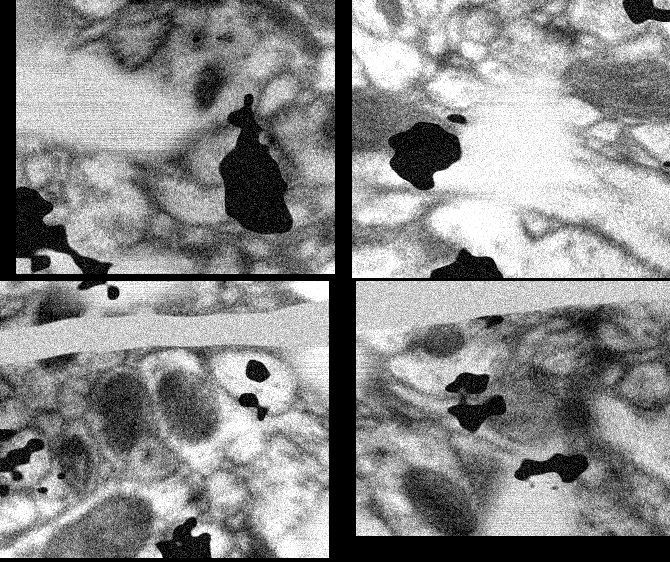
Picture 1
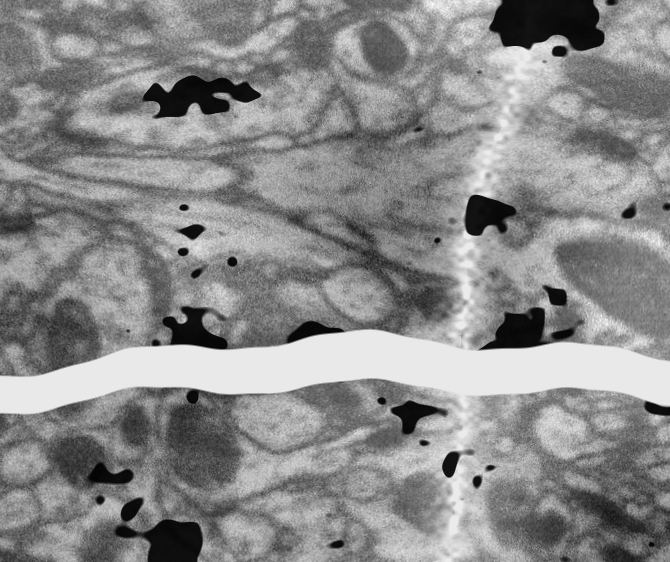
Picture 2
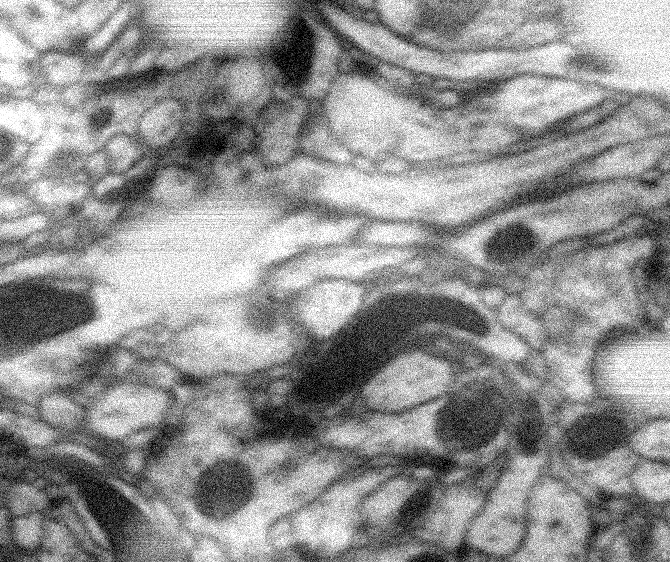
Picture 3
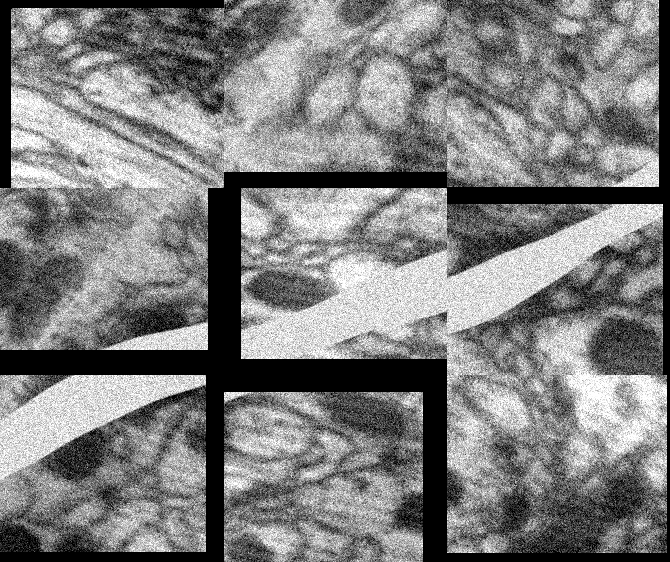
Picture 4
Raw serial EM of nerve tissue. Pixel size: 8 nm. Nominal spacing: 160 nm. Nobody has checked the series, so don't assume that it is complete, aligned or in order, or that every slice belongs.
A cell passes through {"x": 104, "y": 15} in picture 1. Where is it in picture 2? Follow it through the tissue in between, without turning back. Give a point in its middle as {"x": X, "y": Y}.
{"x": 76, "y": 46}

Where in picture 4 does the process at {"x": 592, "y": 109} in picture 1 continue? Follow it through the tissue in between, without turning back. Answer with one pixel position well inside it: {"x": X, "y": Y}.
{"x": 546, "y": 110}

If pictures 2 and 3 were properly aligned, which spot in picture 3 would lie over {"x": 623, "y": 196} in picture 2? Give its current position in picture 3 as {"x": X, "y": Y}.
{"x": 53, "y": 259}

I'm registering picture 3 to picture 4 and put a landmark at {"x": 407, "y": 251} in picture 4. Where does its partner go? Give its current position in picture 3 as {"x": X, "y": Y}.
{"x": 281, "y": 294}

